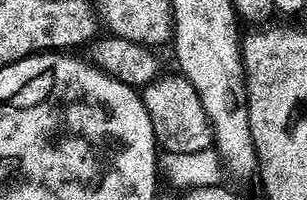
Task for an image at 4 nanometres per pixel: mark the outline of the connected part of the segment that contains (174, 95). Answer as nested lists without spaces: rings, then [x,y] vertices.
[[[161,74],[142,87],[142,98],[146,105],[146,113],[150,113],[150,121],[154,125],[156,142],[164,151],[198,153],[213,146],[212,126],[206,117],[206,109],[202,109],[202,101],[194,85],[190,85],[190,81],[183,75]]]

